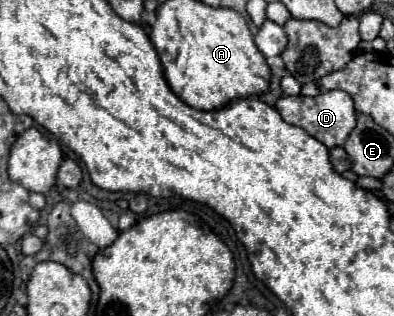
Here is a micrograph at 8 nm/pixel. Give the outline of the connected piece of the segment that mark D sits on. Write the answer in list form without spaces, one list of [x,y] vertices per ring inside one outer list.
[[[330,90],[322,92],[318,96],[280,96],[276,100],[276,110],[282,114],[282,118],[294,126],[304,128],[312,138],[322,142],[328,148],[342,146],[346,142],[350,130],[354,128],[354,102],[344,90]]]

